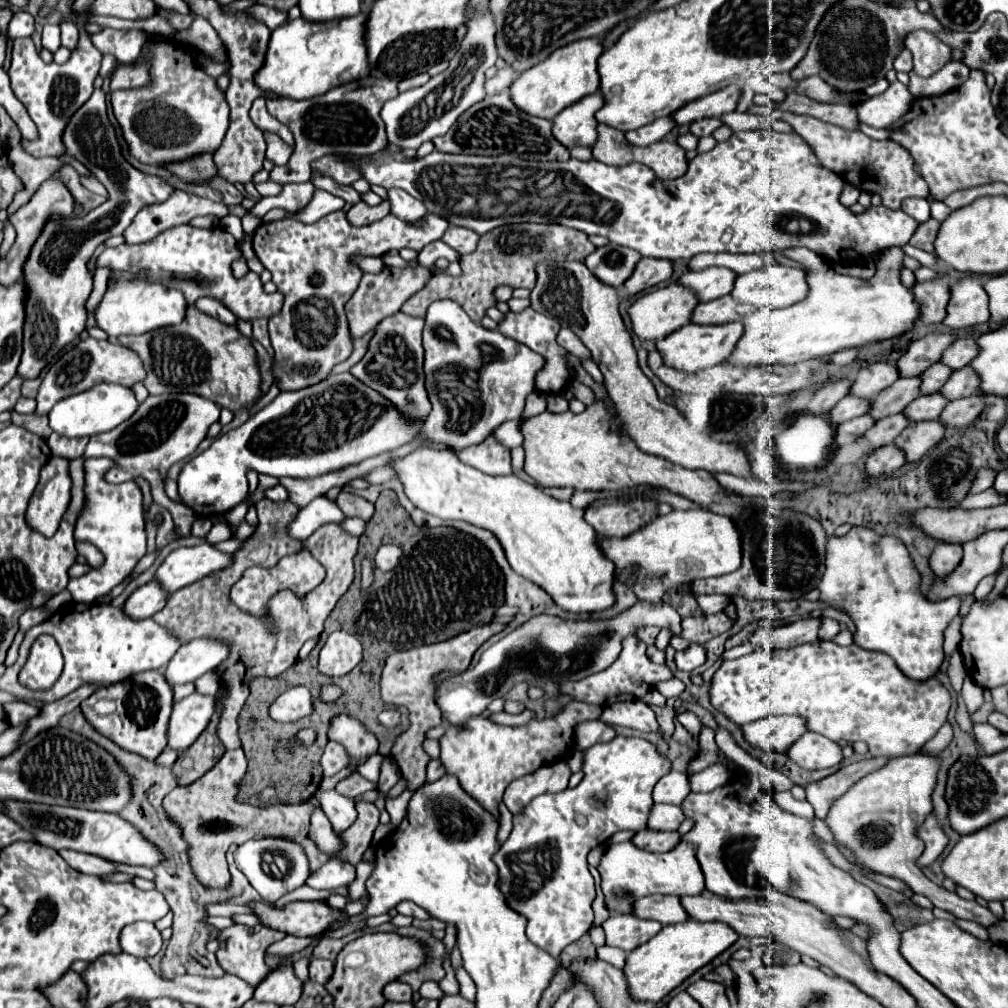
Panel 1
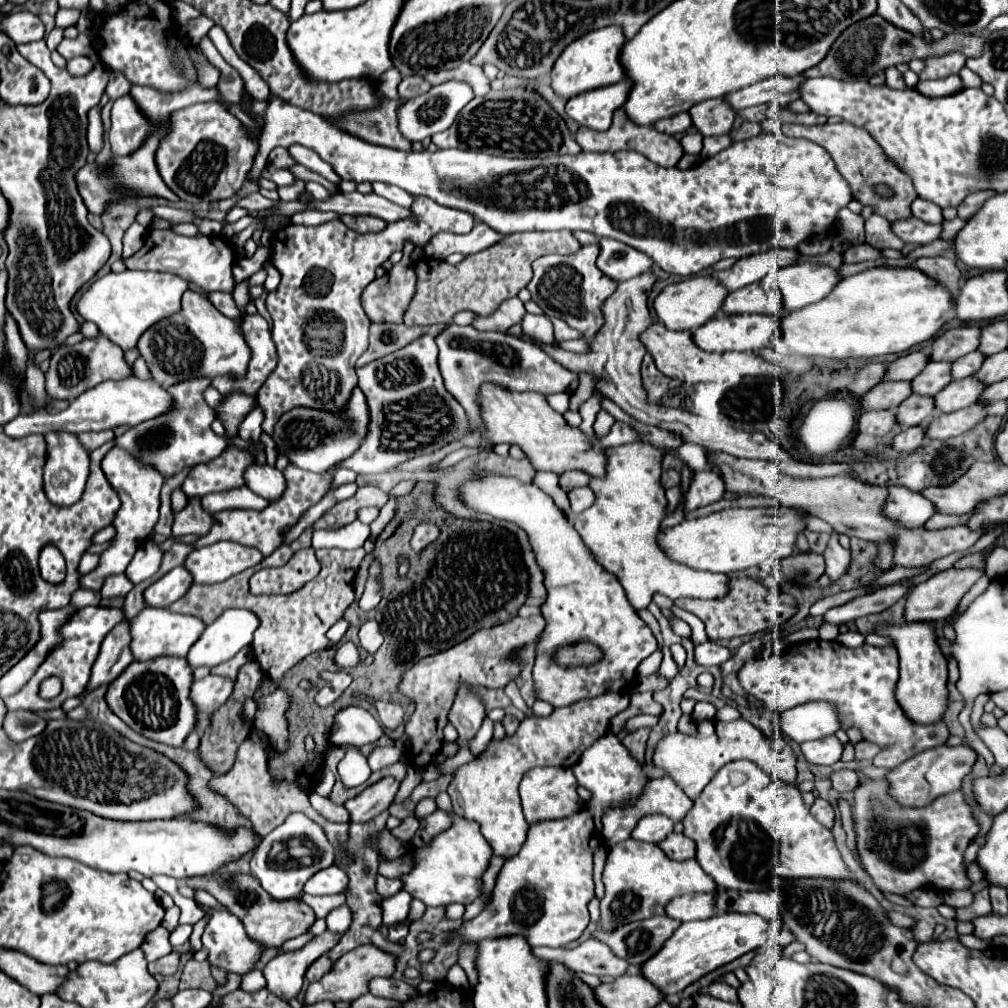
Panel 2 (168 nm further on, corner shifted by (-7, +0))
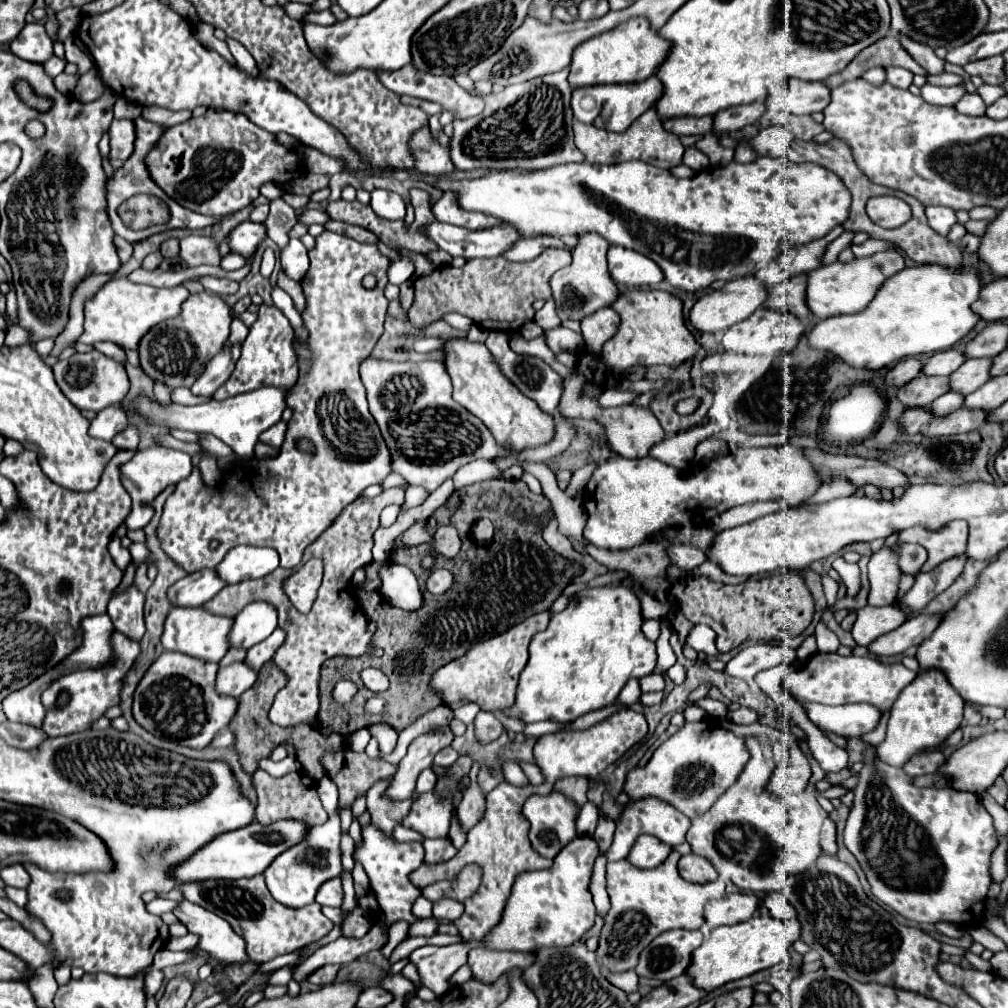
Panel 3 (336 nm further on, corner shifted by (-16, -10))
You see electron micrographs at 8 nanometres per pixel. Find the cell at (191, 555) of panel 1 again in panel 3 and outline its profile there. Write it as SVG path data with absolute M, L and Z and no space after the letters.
M238 545L226 553L226 559L220 561L216 573L224 579L226 585L242 583L248 579L260 579L272 573L278 567L278 553L268 547L250 547Z

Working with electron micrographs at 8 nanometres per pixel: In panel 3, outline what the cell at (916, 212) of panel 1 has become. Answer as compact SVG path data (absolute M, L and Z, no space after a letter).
M926 207L926 217L930 227L940 235L946 235L956 223L956 213L948 207Z

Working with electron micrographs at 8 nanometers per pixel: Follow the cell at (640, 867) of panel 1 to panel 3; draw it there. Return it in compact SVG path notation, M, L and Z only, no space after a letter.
M672 851L660 867L638 869L626 859L608 863L606 867L606 889L610 895L610 911L604 917L604 927L600 933L600 947L596 951L598 963L610 971L634 969L638 955L650 945L660 933L668 929L700 929L702 909L710 897L716 897L716 883L690 883L680 877L676 863L680 859L678 851Z

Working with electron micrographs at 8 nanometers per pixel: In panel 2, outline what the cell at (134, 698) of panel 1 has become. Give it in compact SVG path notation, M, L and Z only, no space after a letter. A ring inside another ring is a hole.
M155 657L149 661L133 661L109 687L107 703L131 729L141 735L181 747L197 725L197 709L189 697L193 669L185 657ZM159 677L159 683L155 681Z

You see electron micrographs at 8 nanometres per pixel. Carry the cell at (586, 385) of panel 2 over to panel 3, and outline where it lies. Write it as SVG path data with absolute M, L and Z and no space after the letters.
M658 289L626 291L620 293L620 297L612 303L612 309L618 311L622 323L618 333L610 341L606 341L602 351L602 361L610 377L622 377L622 373L634 365L680 367L690 359L700 361L708 355L684 325L682 301L666 291L658 291Z

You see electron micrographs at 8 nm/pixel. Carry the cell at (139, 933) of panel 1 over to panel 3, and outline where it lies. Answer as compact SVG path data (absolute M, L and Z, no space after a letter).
M152 969L152 971L146 975L146 979L144 979L144 989L146 989L146 993L148 993L148 995L154 995L154 993L160 989L162 979L164 979L164 973L162 973L160 969Z

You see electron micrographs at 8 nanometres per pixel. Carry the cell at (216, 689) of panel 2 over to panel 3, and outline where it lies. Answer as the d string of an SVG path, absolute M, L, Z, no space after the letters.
M244 661L242 663L234 663L234 665L224 667L224 669L218 671L216 693L232 695L234 699L238 699L244 691L248 691L248 687L254 685L256 677L258 675Z

